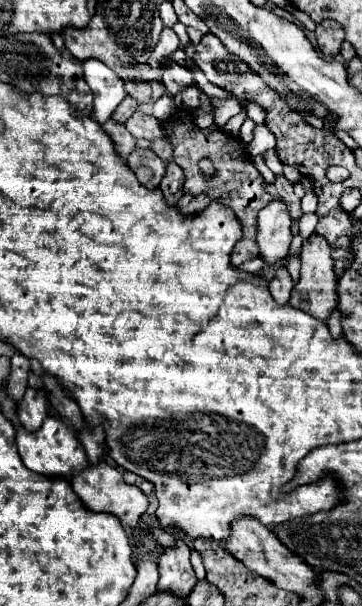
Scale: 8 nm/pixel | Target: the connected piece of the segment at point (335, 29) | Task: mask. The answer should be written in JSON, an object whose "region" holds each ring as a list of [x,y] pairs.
{"region":[[[322,21],[316,27],[316,43],[324,55],[336,55],[344,41],[344,29],[336,21]]]}

